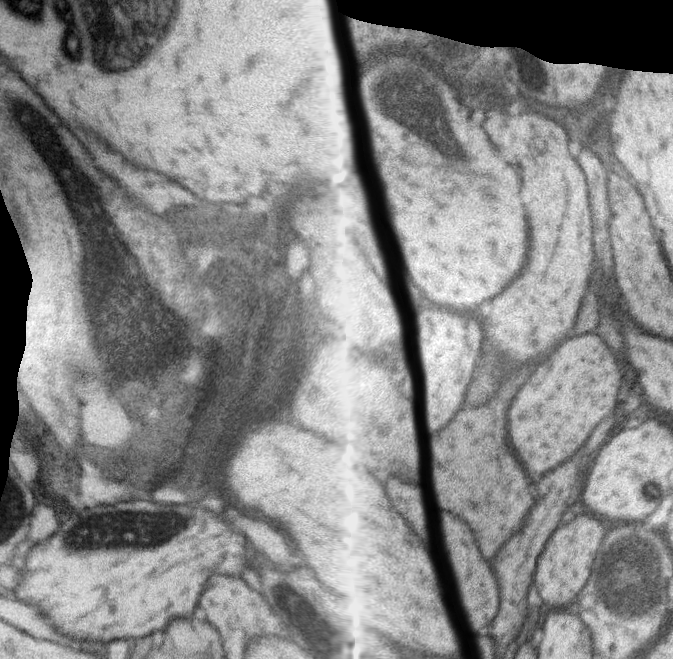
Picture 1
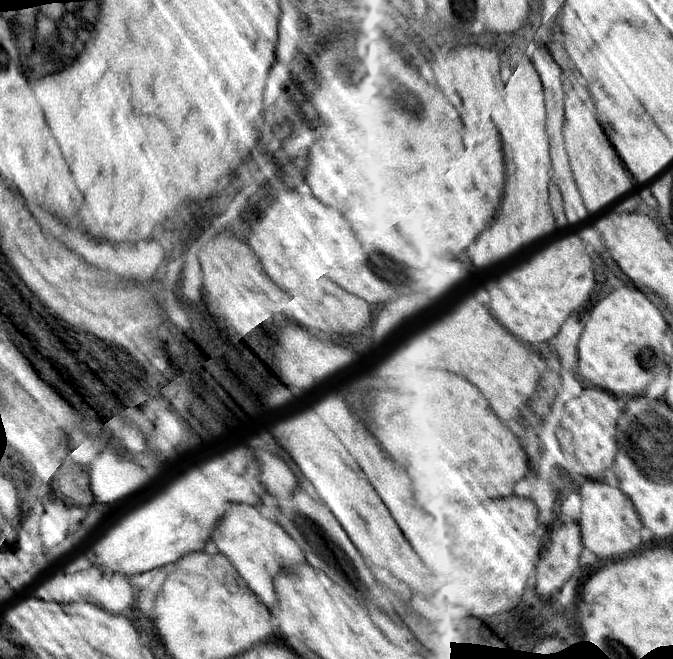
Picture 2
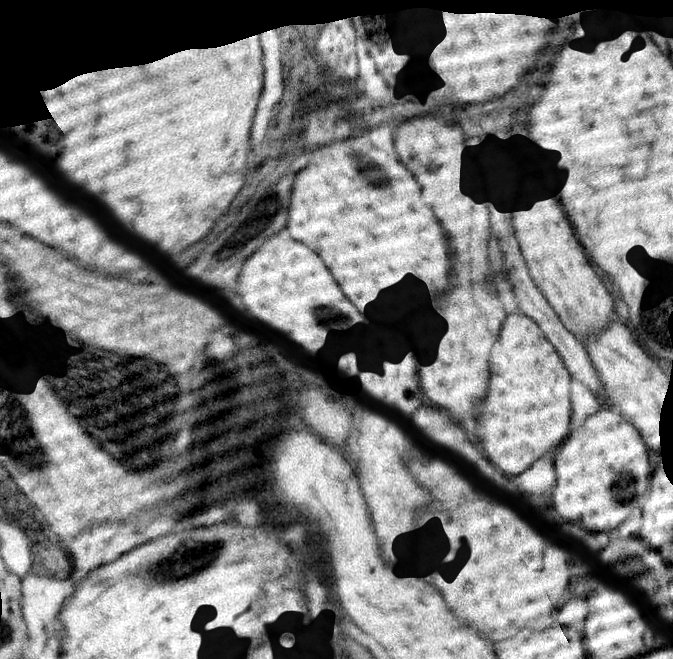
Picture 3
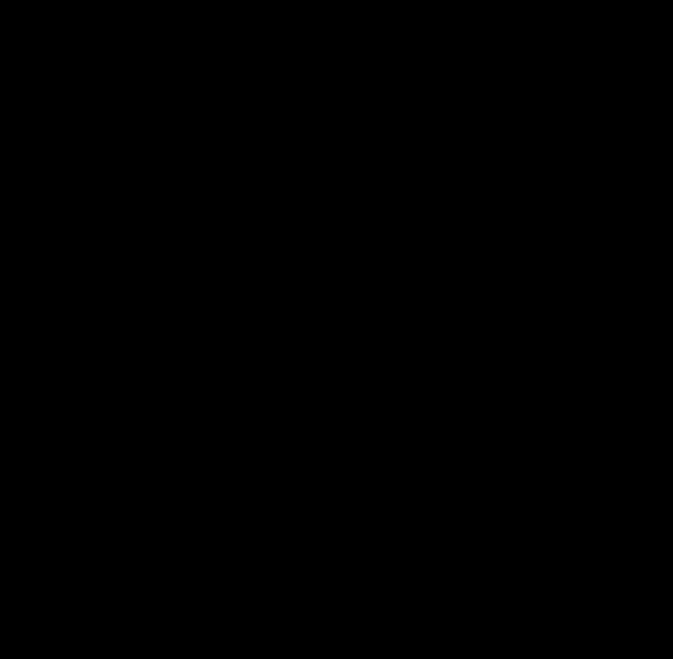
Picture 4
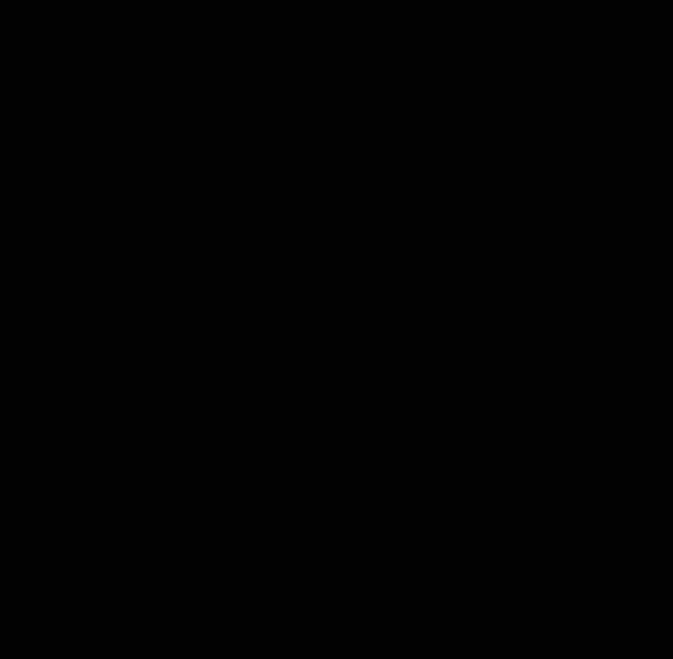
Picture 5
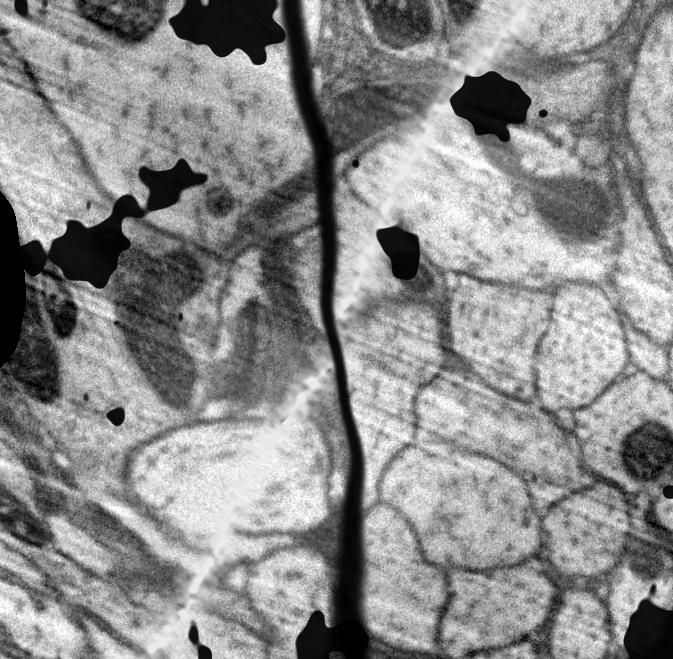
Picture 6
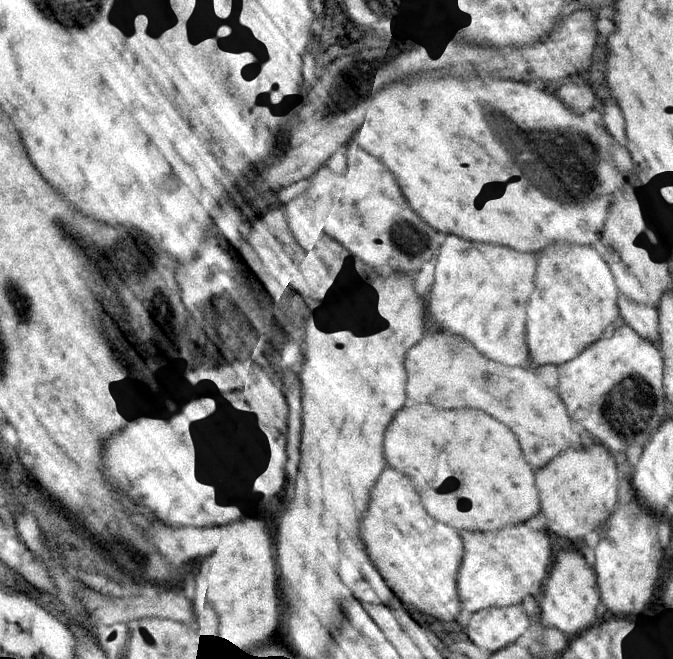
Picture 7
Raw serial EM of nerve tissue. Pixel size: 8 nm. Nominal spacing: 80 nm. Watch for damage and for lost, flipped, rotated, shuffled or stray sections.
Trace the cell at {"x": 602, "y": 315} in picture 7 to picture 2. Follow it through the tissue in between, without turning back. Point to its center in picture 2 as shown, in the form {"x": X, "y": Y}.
{"x": 546, "y": 273}

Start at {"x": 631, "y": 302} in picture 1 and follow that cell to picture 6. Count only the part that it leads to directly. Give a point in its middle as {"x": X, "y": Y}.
{"x": 651, "y": 295}

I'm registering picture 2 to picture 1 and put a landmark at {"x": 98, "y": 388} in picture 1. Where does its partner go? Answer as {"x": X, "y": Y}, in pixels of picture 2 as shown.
{"x": 65, "y": 412}

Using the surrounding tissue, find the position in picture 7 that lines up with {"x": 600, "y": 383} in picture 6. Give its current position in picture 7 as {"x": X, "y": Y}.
{"x": 582, "y": 336}

